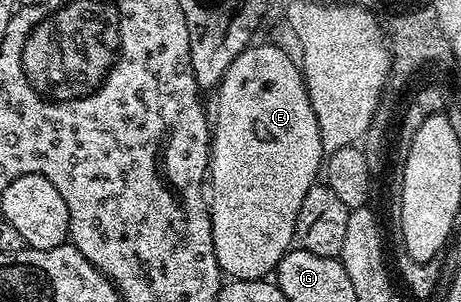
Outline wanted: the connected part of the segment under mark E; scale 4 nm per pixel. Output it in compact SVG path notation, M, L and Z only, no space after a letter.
M252 43L244 49L241 55L225 71L223 80L217 86L219 102L213 109L213 136L211 139L211 159L209 162L209 208L211 211L211 230L213 231L213 247L217 255L217 263L220 270L228 278L236 281L262 281L268 275L274 274L275 262L280 261L287 250L292 248L295 239L295 220L297 211L301 211L301 199L309 191L309 187L316 184L318 175L321 173L321 166L325 161L325 154L321 147L321 135L317 127L317 115L309 103L307 85L303 82L303 70L297 64L296 58L278 49L275 45L258 45Z

